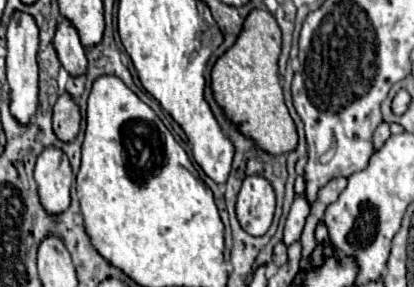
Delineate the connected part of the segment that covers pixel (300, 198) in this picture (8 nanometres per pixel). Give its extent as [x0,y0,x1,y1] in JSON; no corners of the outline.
[284,194,310,246]

